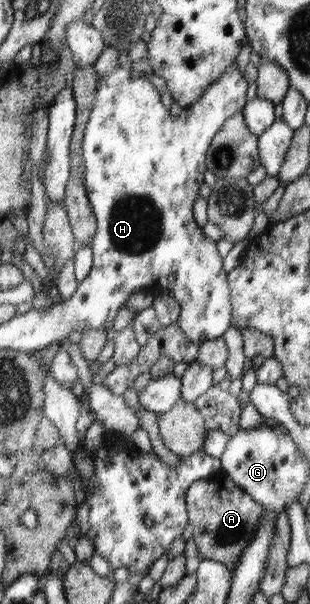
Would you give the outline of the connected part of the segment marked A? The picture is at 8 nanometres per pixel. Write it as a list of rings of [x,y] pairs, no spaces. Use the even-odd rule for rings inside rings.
[[[222,472],[210,479],[193,483],[187,492],[188,523],[194,526],[193,540],[200,557],[218,560],[232,570],[244,552],[246,544],[254,537],[260,518],[264,516],[263,506],[255,503],[251,496],[241,490]]]

